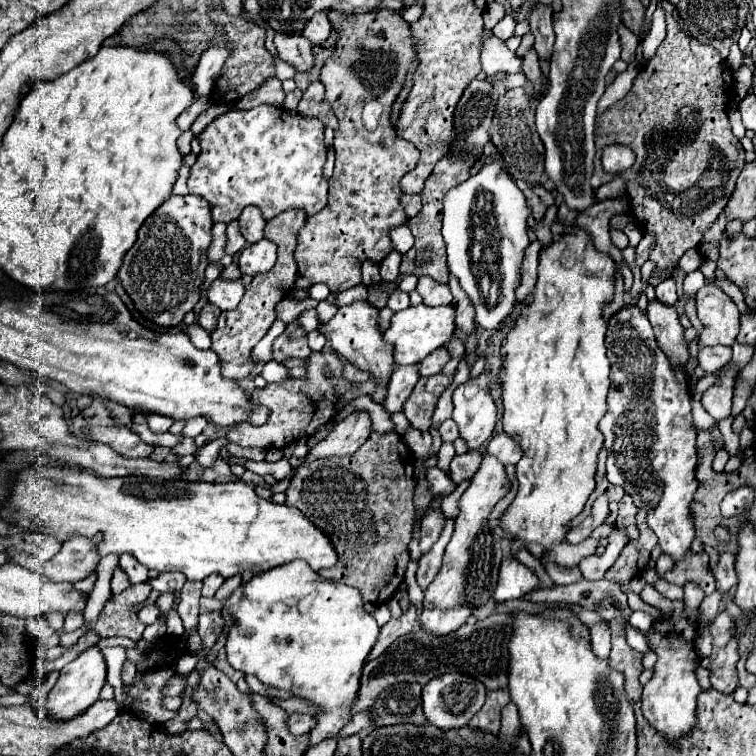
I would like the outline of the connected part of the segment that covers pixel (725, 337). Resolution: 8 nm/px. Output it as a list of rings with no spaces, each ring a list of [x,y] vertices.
[[[705,259],[699,268],[707,279],[711,279],[705,289],[697,293],[697,317],[703,325],[701,345],[733,345],[739,333],[741,313],[733,299],[725,295],[725,291],[715,283],[717,277],[716,262]]]

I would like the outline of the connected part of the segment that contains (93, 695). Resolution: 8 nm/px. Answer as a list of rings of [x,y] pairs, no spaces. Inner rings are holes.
[[[93,645],[85,651],[81,651],[81,655],[77,659],[73,659],[71,663],[67,663],[61,669],[61,675],[59,675],[55,687],[49,691],[41,713],[45,713],[45,717],[51,715],[55,719],[69,719],[69,717],[75,717],[77,713],[83,713],[89,705],[93,705],[99,699],[99,691],[105,685],[105,679],[107,679],[105,657],[103,657],[101,649],[97,645]]]

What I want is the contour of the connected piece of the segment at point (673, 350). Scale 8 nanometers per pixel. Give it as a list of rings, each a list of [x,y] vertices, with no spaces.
[[[653,299],[653,301],[649,301],[647,317],[653,325],[657,343],[671,355],[673,365],[683,367],[689,357],[689,351],[683,341],[683,327],[679,323],[677,309],[667,303],[661,303],[659,299]]]

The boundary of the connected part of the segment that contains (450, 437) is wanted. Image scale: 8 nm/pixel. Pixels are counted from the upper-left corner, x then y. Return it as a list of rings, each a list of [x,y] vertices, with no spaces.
[[[447,419],[439,425],[439,435],[441,435],[441,441],[449,441],[453,443],[457,437],[459,437],[459,429],[457,429],[457,423],[453,419]]]

